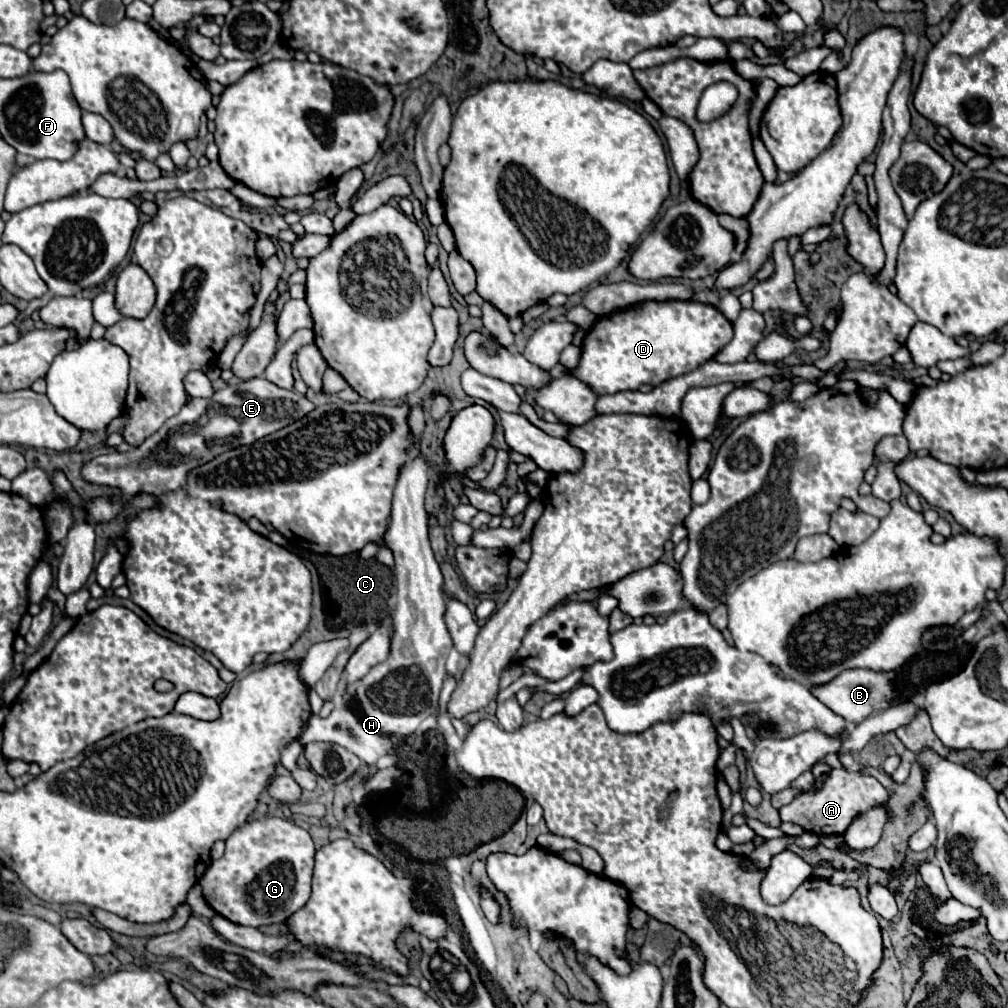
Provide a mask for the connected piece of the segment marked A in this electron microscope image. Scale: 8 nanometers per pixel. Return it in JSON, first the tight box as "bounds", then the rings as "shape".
{"bounds":[780,767,888,835],"shape":[[[840,767],[840,769],[830,771],[830,775],[820,791],[798,795],[792,803],[784,805],[780,809],[780,819],[796,823],[808,833],[842,835],[856,815],[870,809],[872,805],[886,803],[886,801],[888,801],[888,791],[880,785],[880,781],[876,777],[864,775],[860,771],[846,771]]]}

